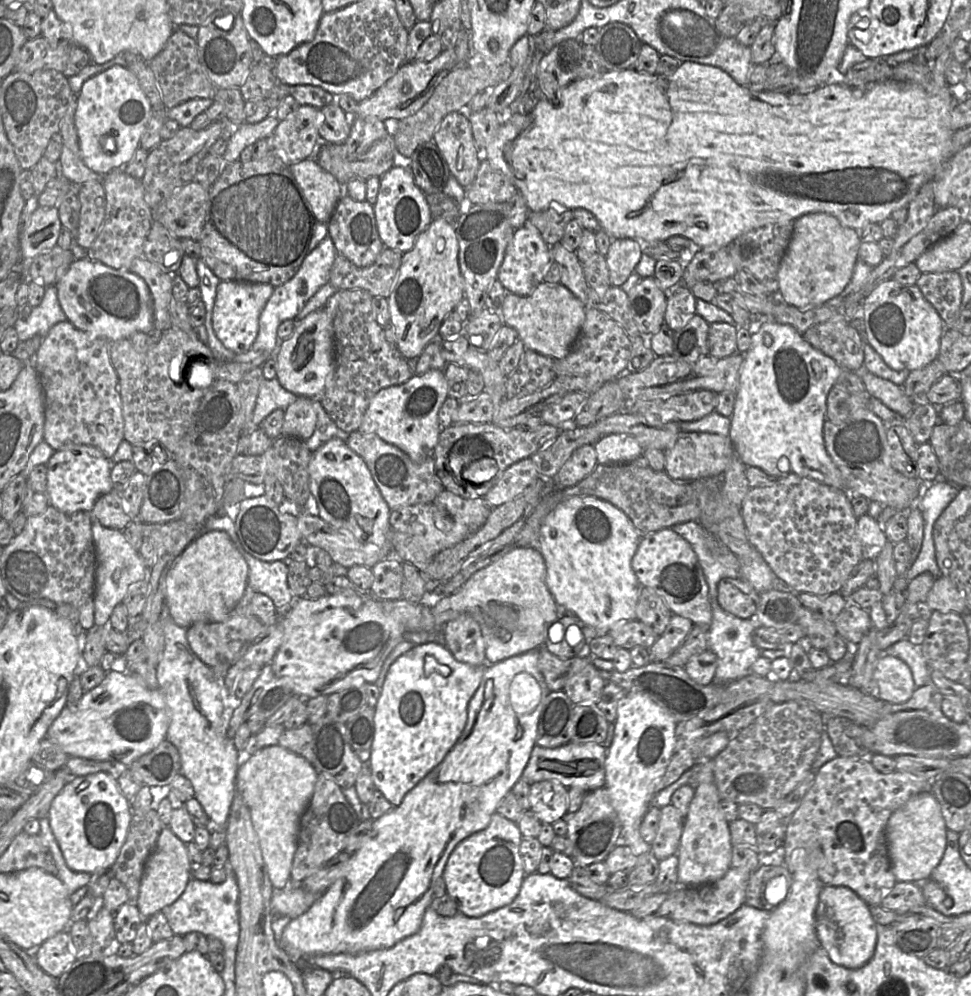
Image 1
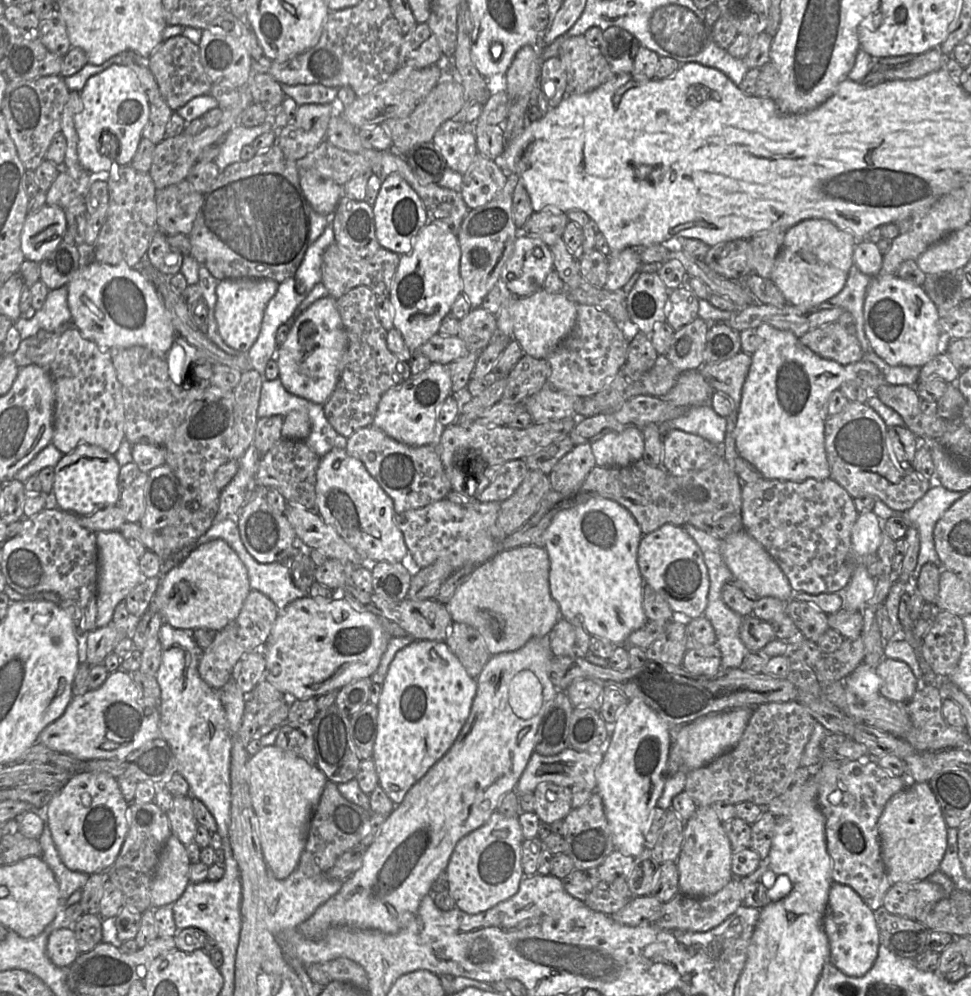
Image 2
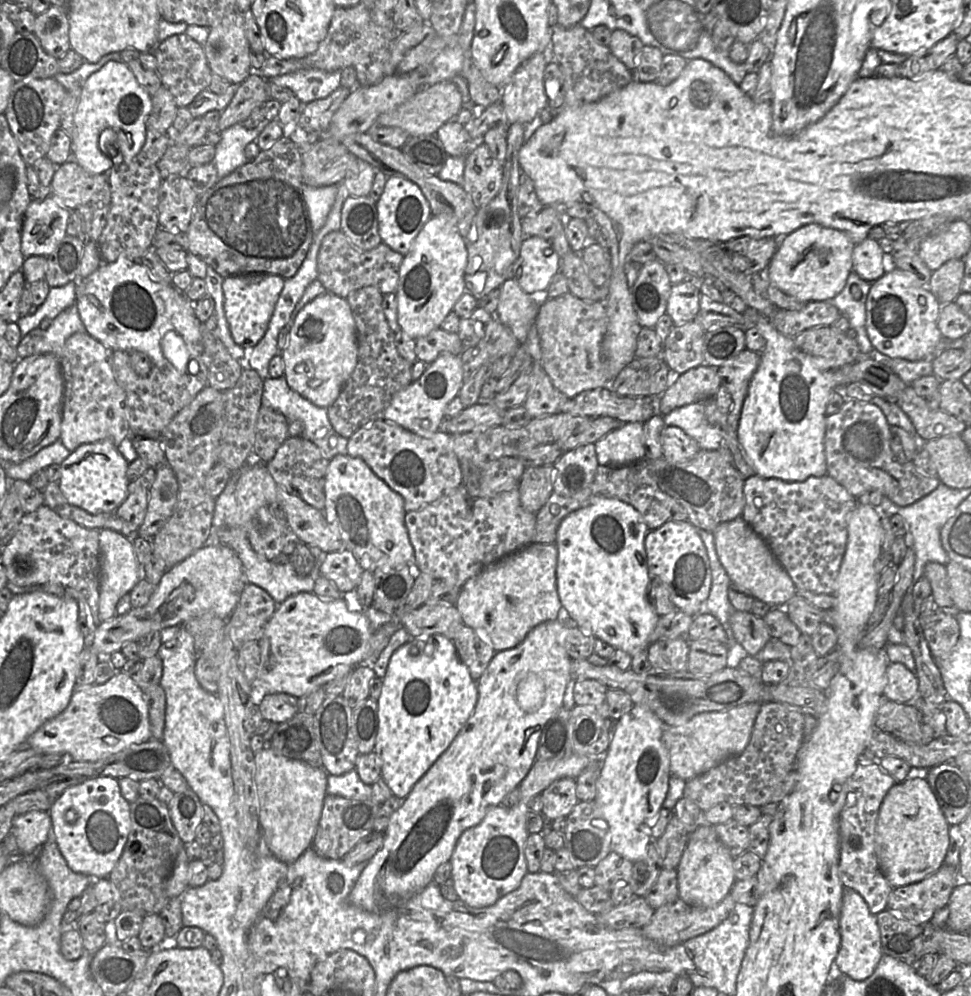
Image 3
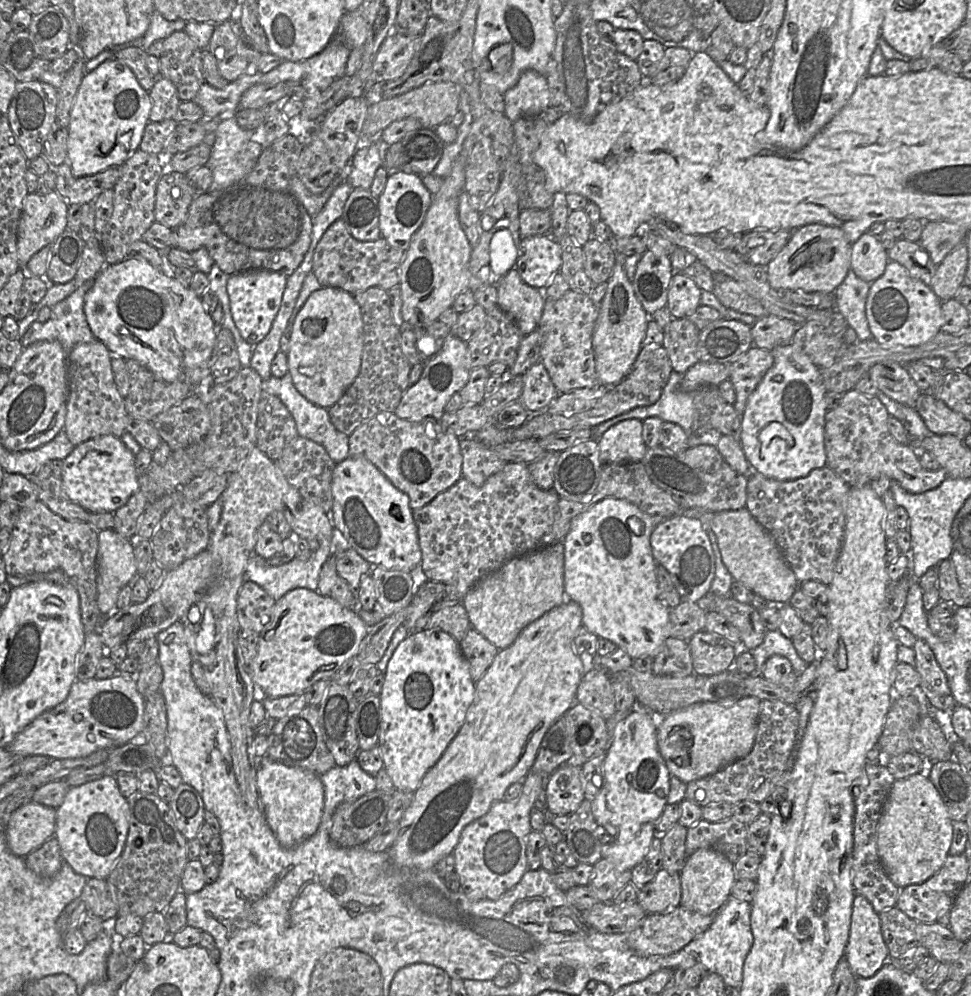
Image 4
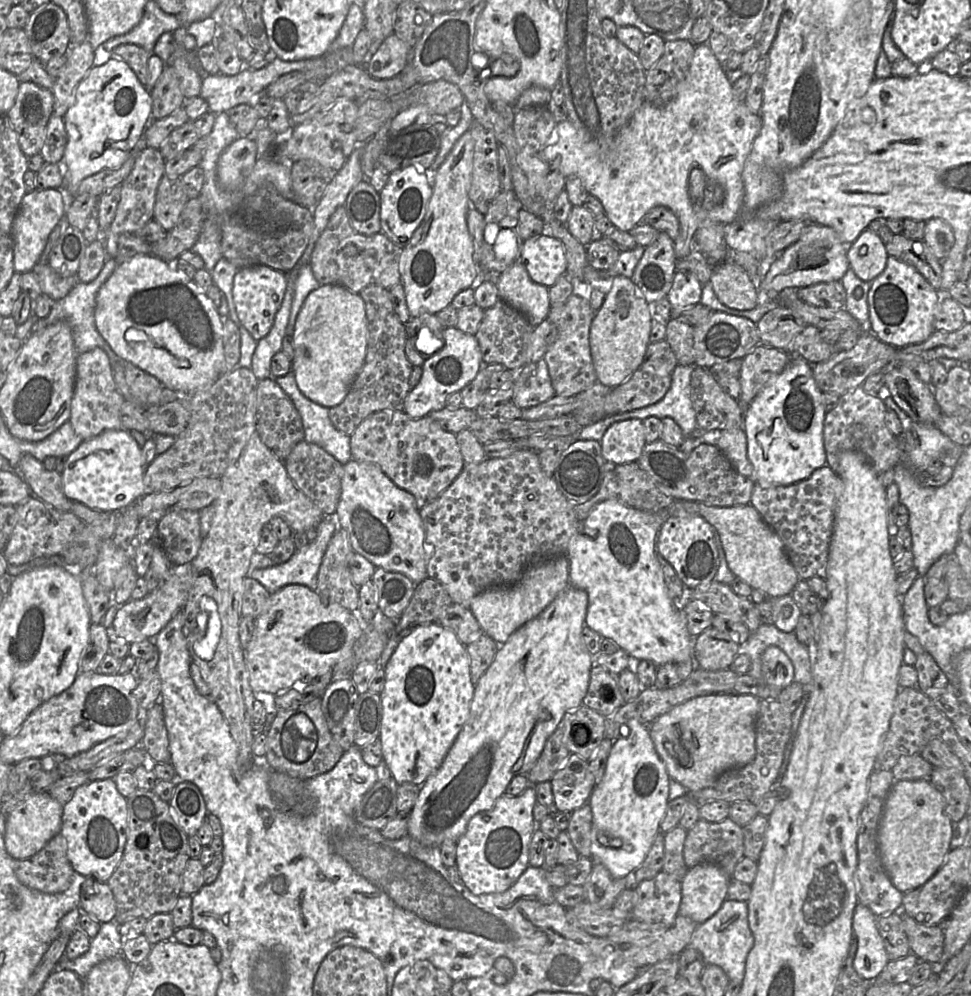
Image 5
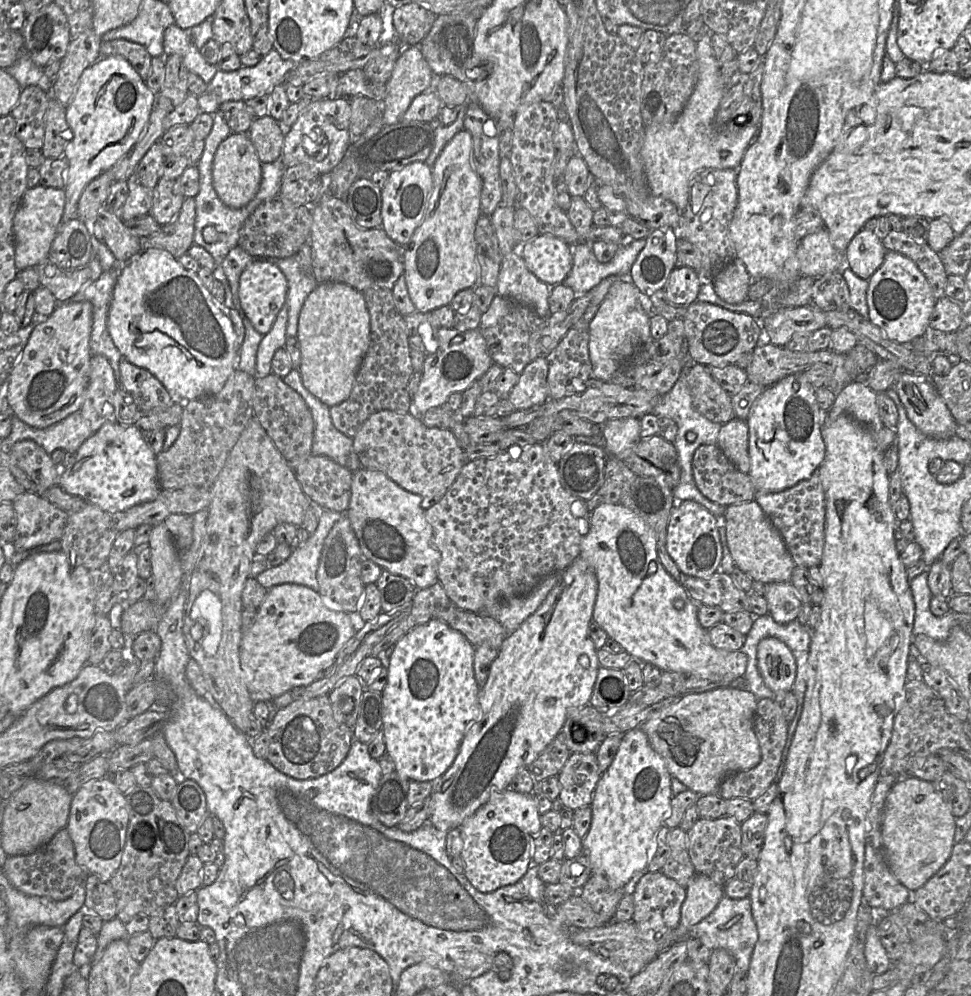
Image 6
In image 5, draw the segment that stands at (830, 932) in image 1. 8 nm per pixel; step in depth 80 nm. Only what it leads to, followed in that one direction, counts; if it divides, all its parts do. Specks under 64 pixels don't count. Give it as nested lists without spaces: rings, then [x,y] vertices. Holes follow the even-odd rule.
[[[858,902],[852,920],[852,930],[857,939],[853,967],[865,980],[876,978],[889,962],[887,952],[877,929],[877,917]]]

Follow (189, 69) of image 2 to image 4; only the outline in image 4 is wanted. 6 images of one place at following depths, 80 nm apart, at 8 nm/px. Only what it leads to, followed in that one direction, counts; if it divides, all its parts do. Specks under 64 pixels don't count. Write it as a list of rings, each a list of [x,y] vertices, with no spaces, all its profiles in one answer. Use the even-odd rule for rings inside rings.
[[[184,30],[175,31],[163,39],[159,56],[160,75],[174,84],[182,102],[193,100],[205,83],[202,50]]]

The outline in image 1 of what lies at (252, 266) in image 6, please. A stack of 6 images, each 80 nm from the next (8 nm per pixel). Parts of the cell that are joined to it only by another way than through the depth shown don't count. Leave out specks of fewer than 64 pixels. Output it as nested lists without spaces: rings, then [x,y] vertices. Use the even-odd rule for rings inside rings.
[[[224,280],[219,283],[212,312],[212,324],[216,336],[225,348],[237,355],[252,349],[259,331],[259,317],[274,288],[267,283],[246,281]]]

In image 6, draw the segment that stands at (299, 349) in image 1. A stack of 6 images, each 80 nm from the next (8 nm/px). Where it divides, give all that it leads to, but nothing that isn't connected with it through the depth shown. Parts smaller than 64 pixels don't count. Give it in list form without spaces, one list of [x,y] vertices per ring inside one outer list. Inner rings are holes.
[[[341,282],[319,283],[303,304],[296,338],[300,345],[299,372],[304,387],[328,407],[344,402],[351,394],[370,343],[370,314],[363,293]]]

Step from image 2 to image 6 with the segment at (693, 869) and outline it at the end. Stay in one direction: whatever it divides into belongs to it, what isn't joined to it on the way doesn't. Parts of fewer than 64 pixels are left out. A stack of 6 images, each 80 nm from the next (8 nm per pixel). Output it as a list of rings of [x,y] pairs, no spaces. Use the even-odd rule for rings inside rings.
[[[696,873],[686,887],[679,926],[693,929],[713,912],[724,895],[724,886],[704,874]]]

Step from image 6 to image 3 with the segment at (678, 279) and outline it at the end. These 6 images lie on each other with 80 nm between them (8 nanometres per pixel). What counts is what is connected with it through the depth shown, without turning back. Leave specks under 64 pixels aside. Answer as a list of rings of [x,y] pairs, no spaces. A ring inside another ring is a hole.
[[[688,281],[672,285],[667,303],[667,314],[674,325],[694,321],[700,314],[701,292]]]

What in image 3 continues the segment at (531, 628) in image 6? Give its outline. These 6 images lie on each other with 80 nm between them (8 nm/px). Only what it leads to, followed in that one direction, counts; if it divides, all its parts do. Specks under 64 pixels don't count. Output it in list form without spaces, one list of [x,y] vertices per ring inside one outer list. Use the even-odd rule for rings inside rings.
[[[558,619],[543,622],[535,626],[516,647],[495,653],[482,676],[477,680],[478,700],[470,718],[459,731],[449,748],[415,784],[410,794],[406,797],[404,804],[392,815],[385,831],[382,848],[366,863],[349,894],[348,899],[351,904],[369,912],[380,912],[421,891],[433,881],[437,868],[442,863],[448,862],[451,859],[461,834],[465,830],[478,825],[484,819],[488,807],[500,805],[506,794],[520,785],[536,761],[536,753],[542,729],[548,720],[563,707],[564,694],[568,683],[571,681],[572,659],[567,654],[565,648],[558,642],[558,636],[567,625],[574,624],[567,623],[567,621],[559,621]]]

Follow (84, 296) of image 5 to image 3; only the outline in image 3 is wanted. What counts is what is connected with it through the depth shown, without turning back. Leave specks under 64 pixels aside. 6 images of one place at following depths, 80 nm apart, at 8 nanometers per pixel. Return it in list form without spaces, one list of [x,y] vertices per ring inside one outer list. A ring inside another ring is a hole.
[[[73,304],[54,318],[48,329],[38,327],[27,333],[17,346],[18,357],[53,354],[60,360],[65,341],[77,332],[86,331],[77,305]]]

